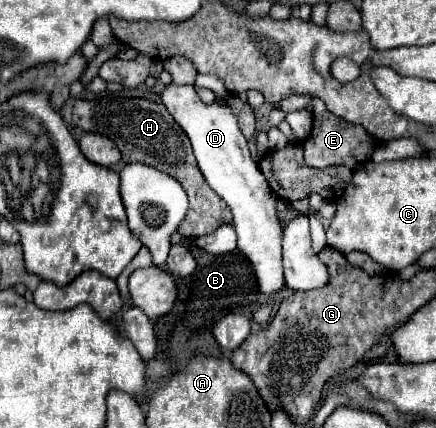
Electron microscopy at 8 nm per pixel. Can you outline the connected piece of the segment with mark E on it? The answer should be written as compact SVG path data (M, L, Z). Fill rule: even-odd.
M316 98L314 100L314 128L312 128L312 134L308 136L308 140L302 146L304 146L306 164L310 164L314 168L346 166L346 168L352 170L352 168L358 168L358 164L364 164L364 162L370 160L370 156L372 156L372 152L376 148L376 142L362 126L354 126L354 124L334 116L322 104L322 100Z

